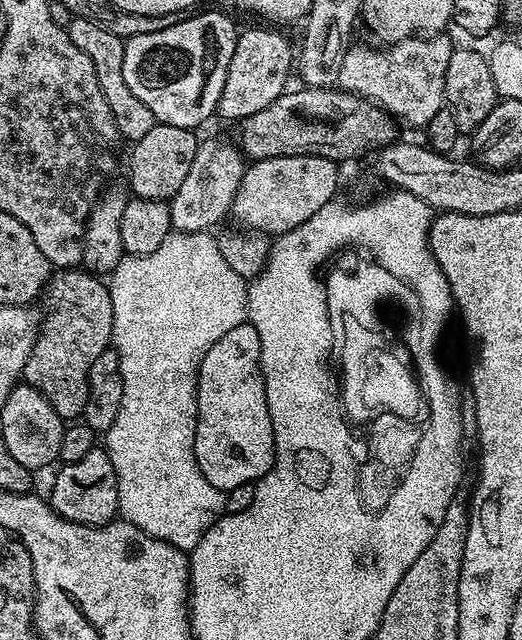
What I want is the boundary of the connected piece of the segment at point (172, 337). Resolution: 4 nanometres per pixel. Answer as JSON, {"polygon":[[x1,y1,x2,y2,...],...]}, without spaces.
{"polygon":[[195,231,194,233,186,234,184,232,172,232,169,234,165,241,162,241,162,245,158,245,158,249,154,249,154,253,146,253,145,255,125,255,120,260,120,264,110,272,110,286,108,292,110,293,110,301,112,302,112,308,114,309,114,325,112,326,112,341,111,346,118,353,120,358,120,372,122,373,122,405,118,405,118,417,114,417,114,425,110,425,110,429,106,433,106,450,110,461,114,465,114,473,118,477,118,513,119,516,130,524,133,524,136,528,142,529,147,535,153,536,155,539,166,541,168,544,174,545,176,548,182,548,185,551,195,550,199,546,201,537,212,527,212,524,216,522,226,507,226,495,225,492,220,491,216,486,212,485,210,481,206,480,206,477,202,475,201,469,198,467,197,457,194,453,194,437,196,436,196,423,197,423,197,373,200,370,202,358,209,352,209,349,214,345,215,341,221,340,230,329,237,328,238,325,247,322,248,312,248,286,247,280,238,276,238,273,234,272,234,269,227,264,226,259,222,256,221,250,217,247,217,238,212,235,211,232]]}

